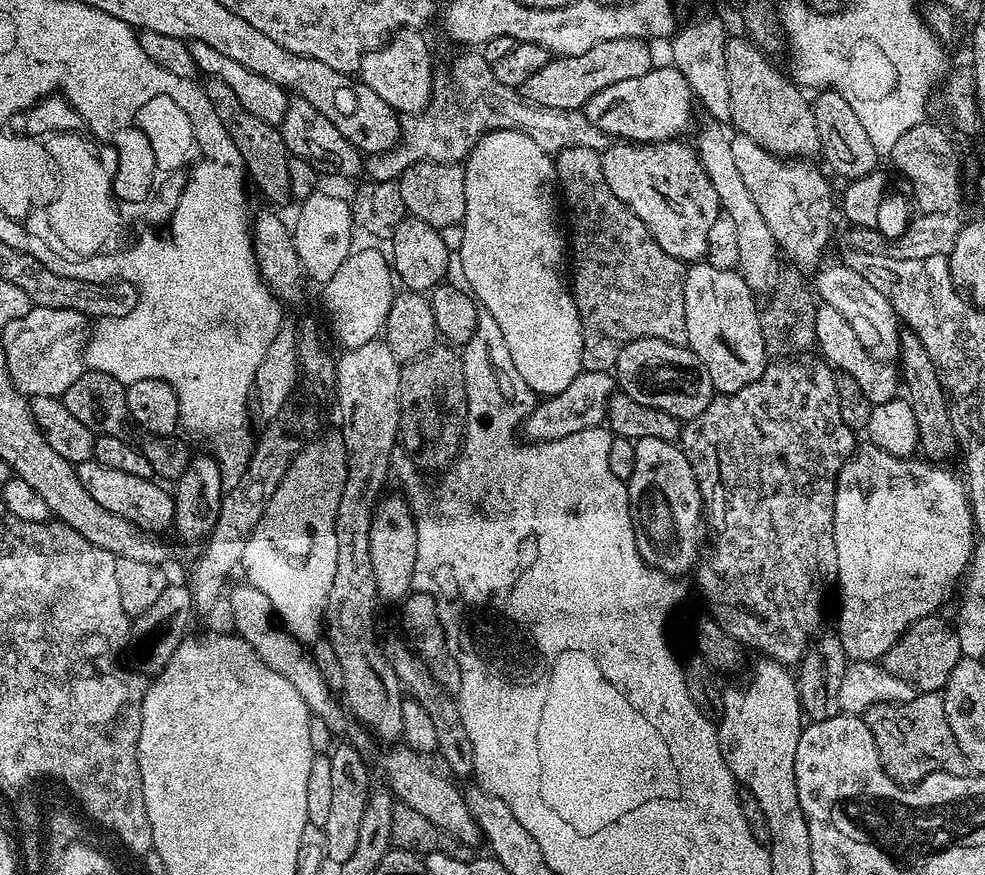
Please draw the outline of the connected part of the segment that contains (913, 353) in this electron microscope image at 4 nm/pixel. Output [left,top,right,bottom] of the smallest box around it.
[898,329,958,463]

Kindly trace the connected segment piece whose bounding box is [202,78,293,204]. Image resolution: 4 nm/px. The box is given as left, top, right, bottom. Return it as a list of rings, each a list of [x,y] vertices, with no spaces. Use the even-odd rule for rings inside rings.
[[[208,78],[202,84],[206,98],[210,98],[210,106],[214,106],[214,114],[226,126],[226,134],[234,142],[238,150],[243,167],[248,167],[248,172],[252,175],[254,183],[260,187],[260,192],[268,200],[273,200],[276,204],[284,204],[293,199],[290,186],[290,173],[287,170],[290,153],[284,144],[284,139],[277,125],[270,122],[262,122],[262,118],[257,118],[255,114],[250,114],[242,102],[238,102],[238,94],[226,86],[226,82],[215,78]]]

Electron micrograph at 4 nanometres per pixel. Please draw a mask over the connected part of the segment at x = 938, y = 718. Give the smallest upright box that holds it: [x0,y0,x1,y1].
[862,691,969,786]

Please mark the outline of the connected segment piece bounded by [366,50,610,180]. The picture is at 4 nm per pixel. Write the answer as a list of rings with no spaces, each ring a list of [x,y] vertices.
[[[464,50],[460,57],[452,64],[448,72],[448,84],[435,89],[431,104],[422,112],[409,115],[402,124],[402,139],[395,148],[388,152],[378,152],[369,155],[366,160],[366,172],[372,180],[396,180],[411,164],[419,160],[434,160],[439,164],[460,164],[467,160],[472,153],[472,147],[477,144],[487,132],[498,130],[518,130],[525,132],[542,150],[549,154],[555,154],[566,150],[570,146],[590,146],[597,150],[608,147],[610,137],[603,132],[590,118],[586,118],[583,110],[571,108],[570,110],[554,110],[550,106],[538,106],[533,100],[529,100],[523,91],[505,86],[498,82],[494,65],[484,56],[480,50]]]

